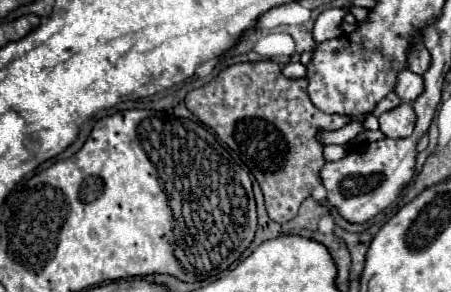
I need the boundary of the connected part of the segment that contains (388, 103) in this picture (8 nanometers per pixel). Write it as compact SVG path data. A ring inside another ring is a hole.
M389 92L389 94L387 94L387 96L385 96L385 98L383 98L383 100L381 100L377 106L375 106L373 116L377 116L377 118L379 118L383 112L387 112L387 110L395 108L399 102L401 102L401 100L397 98L397 94L395 94L395 92Z

